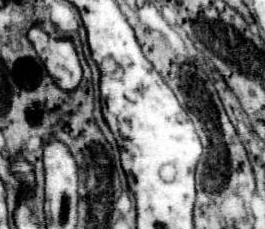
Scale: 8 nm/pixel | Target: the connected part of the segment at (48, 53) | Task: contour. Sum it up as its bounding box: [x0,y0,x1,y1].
[28,25,82,91]

